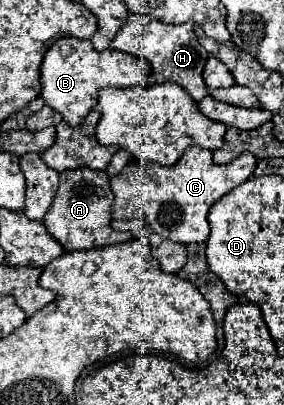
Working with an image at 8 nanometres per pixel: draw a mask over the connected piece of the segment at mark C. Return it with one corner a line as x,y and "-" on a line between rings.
191,146
183,152
181,160
173,166
161,166
155,162
139,162
133,158
119,174
111,176
111,190
115,194
113,202
113,218
129,220
137,218
137,212
145,216
151,228
179,244
195,244
205,242
209,238
207,212
209,208
229,190
247,182
257,166
257,158
253,154
241,154
229,164
215,164
213,154
199,146

